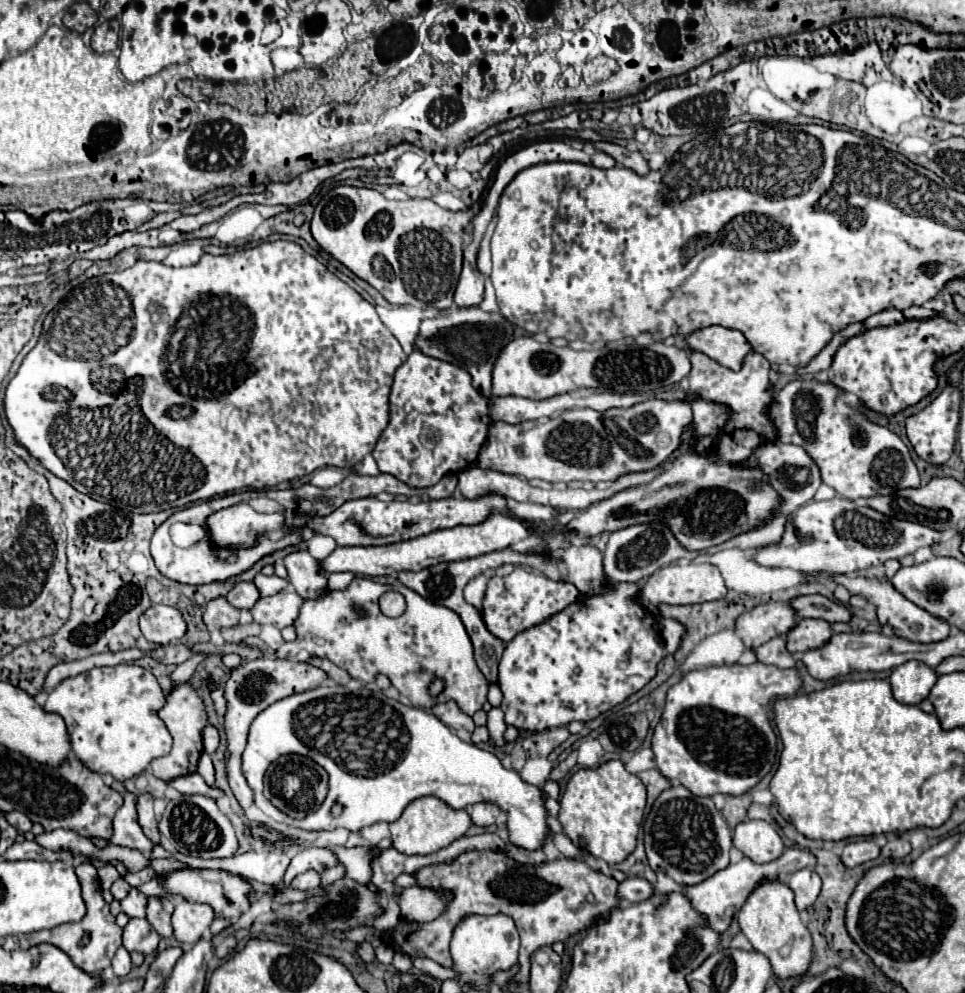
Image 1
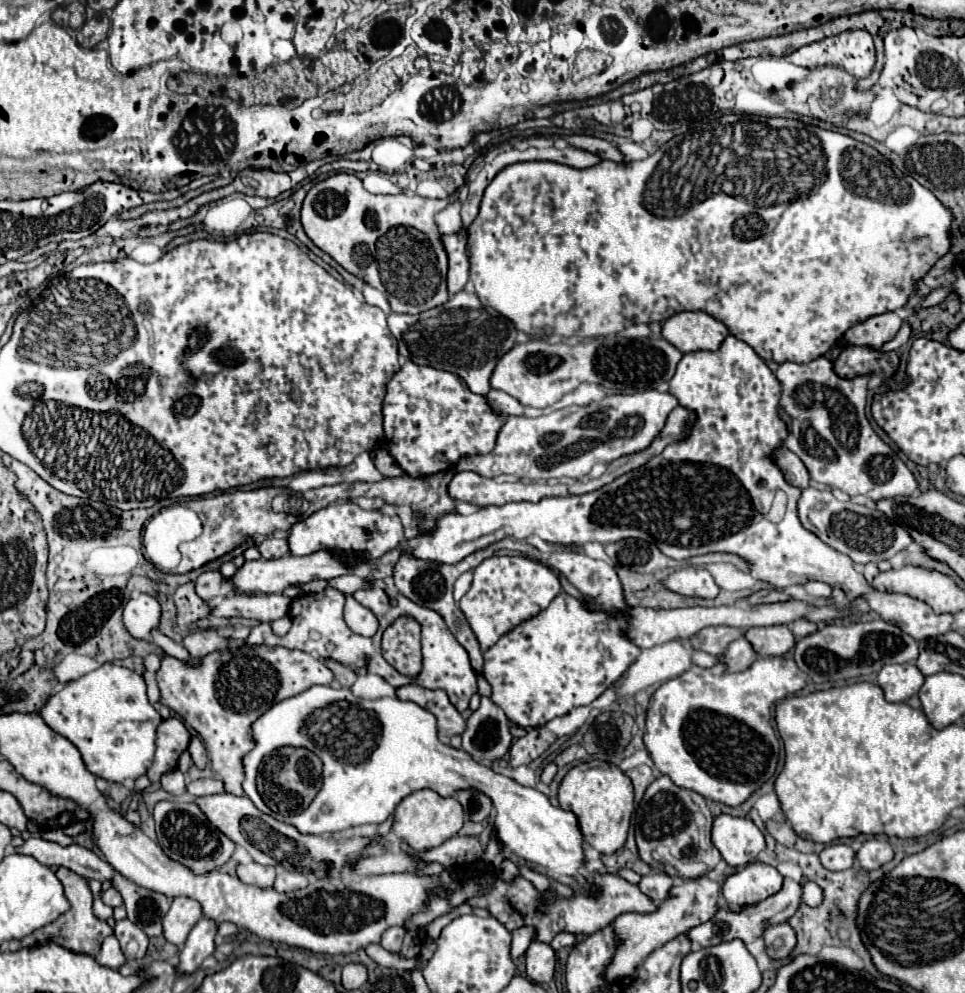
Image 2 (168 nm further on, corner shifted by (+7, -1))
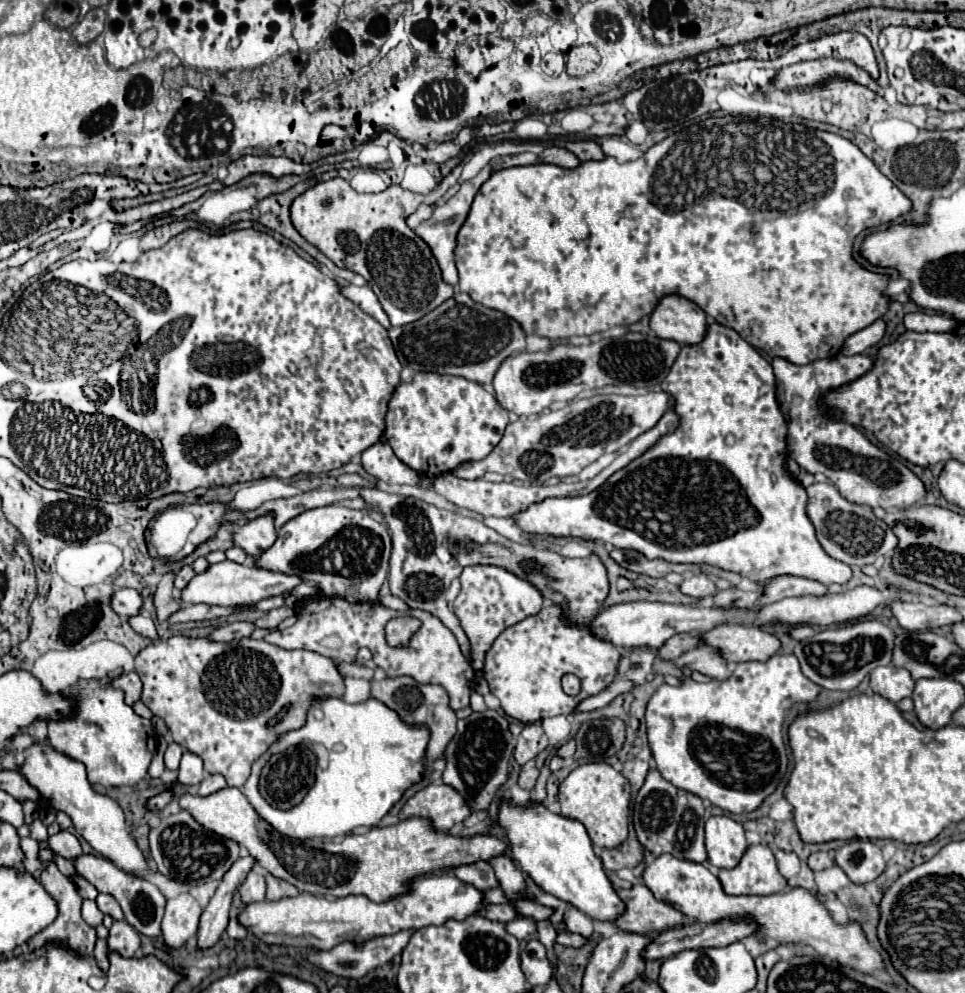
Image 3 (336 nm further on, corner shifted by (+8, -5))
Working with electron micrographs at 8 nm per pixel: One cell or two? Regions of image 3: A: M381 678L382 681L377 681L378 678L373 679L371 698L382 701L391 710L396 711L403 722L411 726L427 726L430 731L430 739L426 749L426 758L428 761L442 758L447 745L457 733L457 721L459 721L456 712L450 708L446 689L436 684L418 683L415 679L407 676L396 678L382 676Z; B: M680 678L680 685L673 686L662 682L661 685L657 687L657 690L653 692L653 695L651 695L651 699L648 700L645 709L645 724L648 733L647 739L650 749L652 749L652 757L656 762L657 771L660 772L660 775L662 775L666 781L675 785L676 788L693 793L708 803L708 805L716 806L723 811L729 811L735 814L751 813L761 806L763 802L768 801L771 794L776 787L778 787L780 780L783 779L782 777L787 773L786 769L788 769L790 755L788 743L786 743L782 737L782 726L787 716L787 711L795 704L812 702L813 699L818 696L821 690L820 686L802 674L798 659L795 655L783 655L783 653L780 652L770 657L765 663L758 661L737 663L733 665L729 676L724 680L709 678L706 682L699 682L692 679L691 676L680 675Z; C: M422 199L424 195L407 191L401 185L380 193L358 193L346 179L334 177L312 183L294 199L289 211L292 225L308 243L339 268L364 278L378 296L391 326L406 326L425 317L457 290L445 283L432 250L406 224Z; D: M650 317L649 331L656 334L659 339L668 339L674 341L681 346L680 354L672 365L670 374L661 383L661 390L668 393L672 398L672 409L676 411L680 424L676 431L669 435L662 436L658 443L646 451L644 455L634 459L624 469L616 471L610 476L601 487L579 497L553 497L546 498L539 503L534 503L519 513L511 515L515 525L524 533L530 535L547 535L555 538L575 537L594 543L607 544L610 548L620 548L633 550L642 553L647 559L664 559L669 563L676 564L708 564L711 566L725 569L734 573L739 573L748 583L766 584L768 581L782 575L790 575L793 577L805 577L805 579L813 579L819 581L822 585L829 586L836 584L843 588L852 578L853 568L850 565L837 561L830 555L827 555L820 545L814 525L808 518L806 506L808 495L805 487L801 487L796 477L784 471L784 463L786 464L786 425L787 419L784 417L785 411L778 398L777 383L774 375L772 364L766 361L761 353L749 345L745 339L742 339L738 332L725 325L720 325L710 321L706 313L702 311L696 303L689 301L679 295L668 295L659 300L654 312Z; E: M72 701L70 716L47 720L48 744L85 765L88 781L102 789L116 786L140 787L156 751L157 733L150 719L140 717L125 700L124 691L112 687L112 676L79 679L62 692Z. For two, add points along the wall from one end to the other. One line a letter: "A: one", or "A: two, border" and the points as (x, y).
A: one
B: one
C: one
D: two, border (710, 321), (701, 341), (696, 344), (681, 346)
E: one

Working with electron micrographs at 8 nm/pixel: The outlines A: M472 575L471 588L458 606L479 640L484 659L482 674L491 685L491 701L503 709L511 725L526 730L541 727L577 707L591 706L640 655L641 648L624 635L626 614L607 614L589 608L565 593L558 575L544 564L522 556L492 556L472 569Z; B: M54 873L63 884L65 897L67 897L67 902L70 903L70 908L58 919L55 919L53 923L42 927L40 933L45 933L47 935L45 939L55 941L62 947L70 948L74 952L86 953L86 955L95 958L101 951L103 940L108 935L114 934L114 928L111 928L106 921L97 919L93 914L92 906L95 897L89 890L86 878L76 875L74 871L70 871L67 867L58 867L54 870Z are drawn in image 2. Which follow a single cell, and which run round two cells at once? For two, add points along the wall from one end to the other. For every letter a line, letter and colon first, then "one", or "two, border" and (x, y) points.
A: two, border (561, 589), (547, 606), (505, 632), (483, 652)
B: one

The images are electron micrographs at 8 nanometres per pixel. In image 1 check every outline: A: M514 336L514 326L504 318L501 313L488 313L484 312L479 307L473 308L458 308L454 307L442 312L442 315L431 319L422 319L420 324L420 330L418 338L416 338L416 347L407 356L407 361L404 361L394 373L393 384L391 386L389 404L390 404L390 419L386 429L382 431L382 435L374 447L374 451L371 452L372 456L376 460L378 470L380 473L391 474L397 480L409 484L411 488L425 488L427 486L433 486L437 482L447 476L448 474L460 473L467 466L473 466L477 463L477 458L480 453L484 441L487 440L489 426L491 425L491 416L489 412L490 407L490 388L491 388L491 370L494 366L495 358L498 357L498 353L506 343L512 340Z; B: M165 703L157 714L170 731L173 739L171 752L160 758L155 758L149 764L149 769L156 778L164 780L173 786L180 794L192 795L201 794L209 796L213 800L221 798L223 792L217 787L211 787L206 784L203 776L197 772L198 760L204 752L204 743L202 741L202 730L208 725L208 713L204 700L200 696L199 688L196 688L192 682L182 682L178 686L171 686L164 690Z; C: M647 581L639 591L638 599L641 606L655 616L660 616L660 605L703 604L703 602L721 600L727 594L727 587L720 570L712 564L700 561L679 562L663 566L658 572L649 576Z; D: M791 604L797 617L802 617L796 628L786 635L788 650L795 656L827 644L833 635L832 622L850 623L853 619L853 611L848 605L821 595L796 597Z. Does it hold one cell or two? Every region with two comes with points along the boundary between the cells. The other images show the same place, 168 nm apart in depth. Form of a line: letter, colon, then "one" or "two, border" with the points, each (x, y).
A: two, border (417, 349), (419, 348), (432, 357), (459, 365), (469, 375), (472, 384), (488, 398)
B: two, border (196, 771), (178, 775), (169, 783)
C: one
D: two, border (802, 617), (825, 619), (830, 623)

